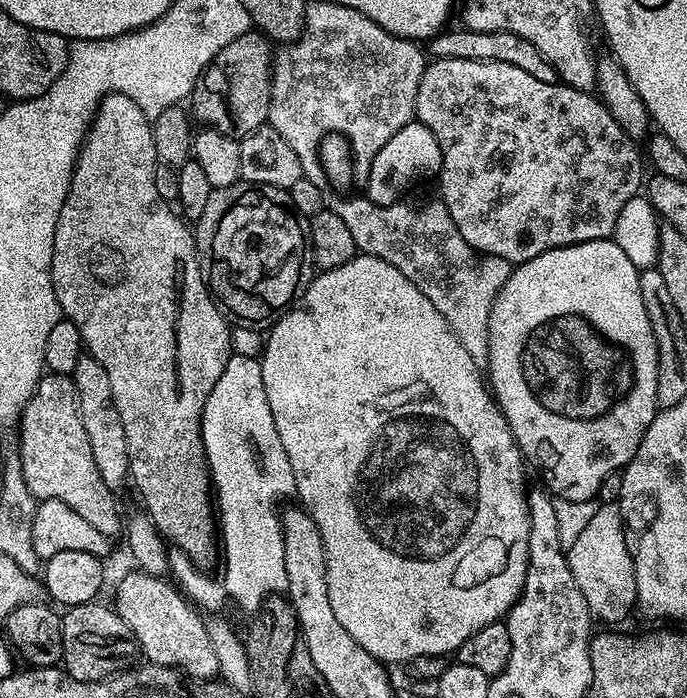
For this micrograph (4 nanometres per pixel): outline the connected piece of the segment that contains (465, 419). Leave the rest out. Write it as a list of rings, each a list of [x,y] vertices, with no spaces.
[[[357,254],[353,260],[342,266],[325,268],[319,274],[313,275],[312,285],[306,289],[304,296],[298,301],[296,307],[288,309],[285,316],[278,323],[272,325],[267,336],[268,345],[264,348],[264,356],[259,357],[262,366],[262,386],[266,386],[266,402],[270,402],[270,414],[274,418],[278,438],[282,438],[282,446],[286,446],[286,458],[290,458],[290,470],[294,470],[295,495],[300,496],[301,501],[299,500],[299,503],[304,511],[310,514],[310,518],[314,518],[314,526],[318,526],[318,534],[322,534],[322,546],[324,547],[326,566],[328,567],[326,578],[328,579],[330,606],[334,610],[334,618],[338,618],[338,622],[342,622],[342,626],[349,632],[350,638],[354,638],[354,642],[358,642],[358,646],[362,646],[362,650],[366,650],[366,654],[374,654],[374,658],[385,665],[393,666],[392,664],[400,663],[400,665],[403,665],[422,654],[448,656],[455,653],[456,649],[462,646],[462,642],[466,642],[466,638],[470,638],[470,634],[478,634],[478,630],[482,630],[482,626],[487,624],[503,621],[509,610],[516,604],[516,599],[520,596],[521,590],[524,589],[526,574],[528,573],[530,510],[528,509],[529,489],[524,488],[526,461],[524,453],[516,444],[516,439],[506,422],[506,418],[500,413],[500,408],[495,402],[485,377],[482,375],[482,369],[476,365],[474,358],[470,358],[466,346],[462,346],[462,342],[458,342],[458,338],[454,338],[454,330],[450,330],[446,318],[442,318],[442,314],[438,314],[434,302],[430,302],[430,298],[426,298],[426,294],[422,294],[422,290],[418,290],[418,286],[414,286],[414,282],[410,282],[410,278],[406,278],[406,274],[402,274],[402,270],[394,270],[394,266],[390,266],[390,262],[382,262],[382,258]]]

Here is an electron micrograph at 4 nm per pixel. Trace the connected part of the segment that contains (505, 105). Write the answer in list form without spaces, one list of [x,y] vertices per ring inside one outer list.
[[[462,58],[433,59],[425,67],[422,82],[418,82],[415,119],[433,131],[441,147],[442,162],[438,175],[439,199],[446,206],[450,218],[454,218],[454,226],[458,226],[458,234],[466,238],[468,245],[477,254],[506,258],[512,261],[513,265],[525,264],[527,260],[538,258],[538,254],[549,252],[551,248],[565,248],[571,244],[609,239],[613,235],[622,208],[641,191],[646,180],[646,164],[642,159],[641,149],[640,152],[636,149],[639,147],[624,133],[622,126],[614,122],[608,109],[592,92],[579,92],[577,88],[571,88],[563,82],[554,84],[538,82],[538,78],[526,74],[526,70],[518,70],[518,66],[510,66],[510,62],[463,60]]]

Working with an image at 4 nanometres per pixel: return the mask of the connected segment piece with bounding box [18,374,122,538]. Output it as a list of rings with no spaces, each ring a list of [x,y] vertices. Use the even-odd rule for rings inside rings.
[[[41,375],[40,384],[34,390],[26,410],[20,415],[18,437],[20,445],[20,469],[37,501],[61,500],[78,510],[94,530],[109,538],[121,535],[120,508],[116,505],[117,493],[98,474],[94,466],[94,454],[90,450],[90,438],[86,438],[86,426],[82,426],[76,387],[71,376]]]

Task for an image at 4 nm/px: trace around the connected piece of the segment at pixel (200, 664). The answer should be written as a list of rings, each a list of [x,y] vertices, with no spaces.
[[[143,570],[135,571],[126,573],[117,582],[114,607],[122,622],[130,626],[143,659],[167,668],[178,668],[194,680],[219,677],[218,657],[206,634],[205,617],[191,608],[189,597],[171,579]]]

